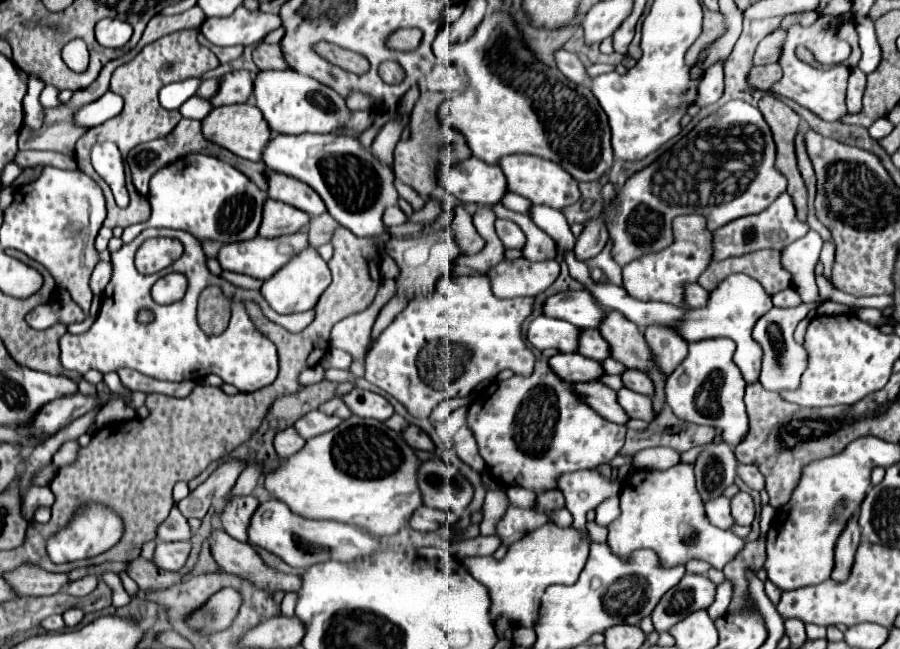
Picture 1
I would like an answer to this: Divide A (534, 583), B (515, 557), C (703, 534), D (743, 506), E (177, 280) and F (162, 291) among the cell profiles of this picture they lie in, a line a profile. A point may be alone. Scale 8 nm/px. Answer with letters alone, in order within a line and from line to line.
A B
C
D
E F

